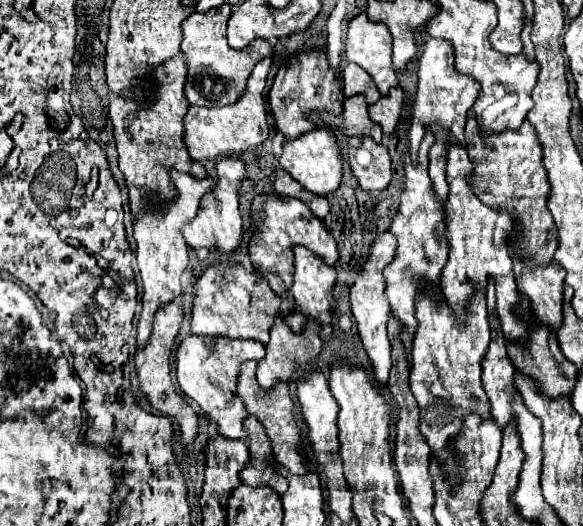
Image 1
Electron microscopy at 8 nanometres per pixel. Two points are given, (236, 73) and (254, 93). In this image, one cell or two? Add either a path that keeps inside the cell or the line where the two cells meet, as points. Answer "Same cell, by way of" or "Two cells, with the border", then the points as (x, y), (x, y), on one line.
Two cells, with the border (189, 104), (212, 108), (234, 103), (244, 93), (254, 67), (262, 59), (271, 57)

